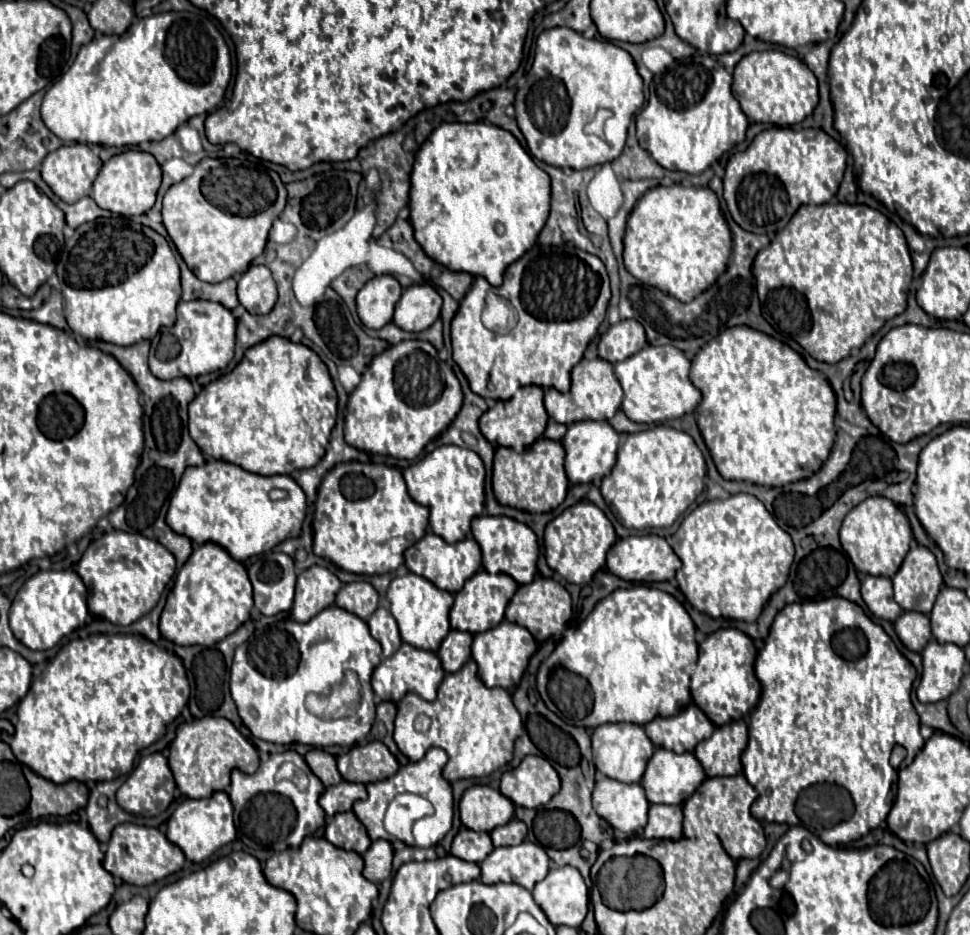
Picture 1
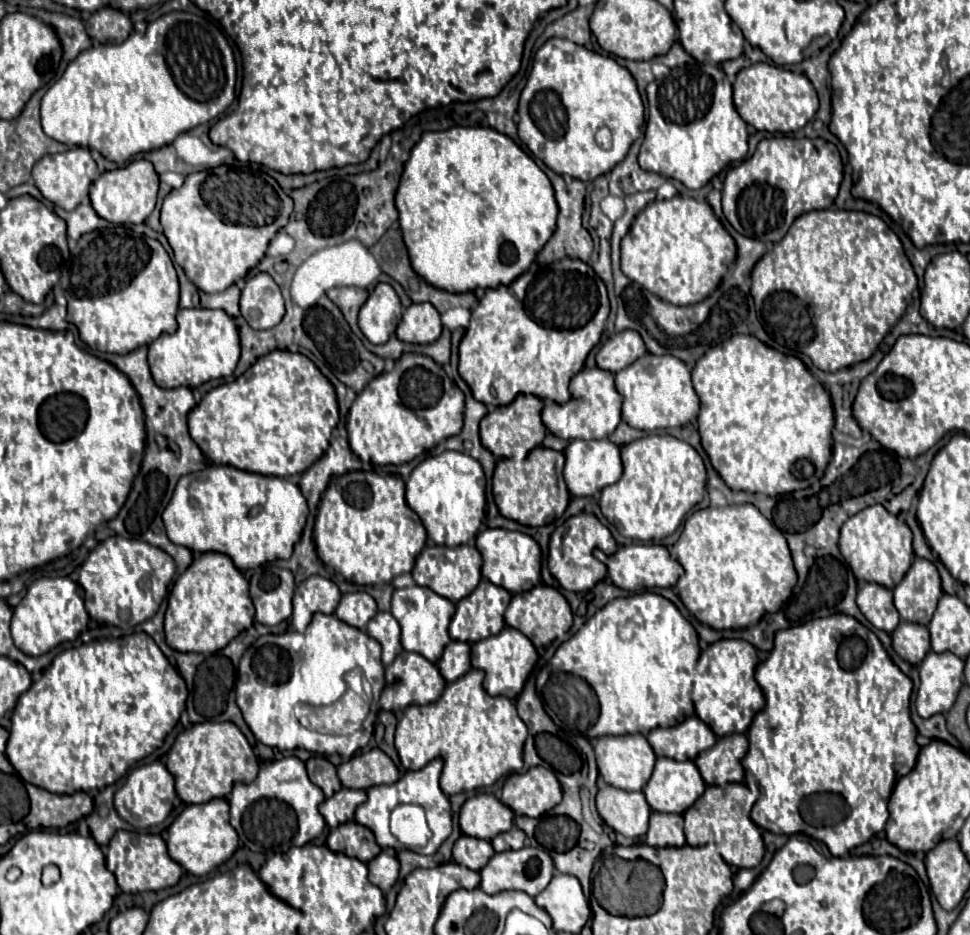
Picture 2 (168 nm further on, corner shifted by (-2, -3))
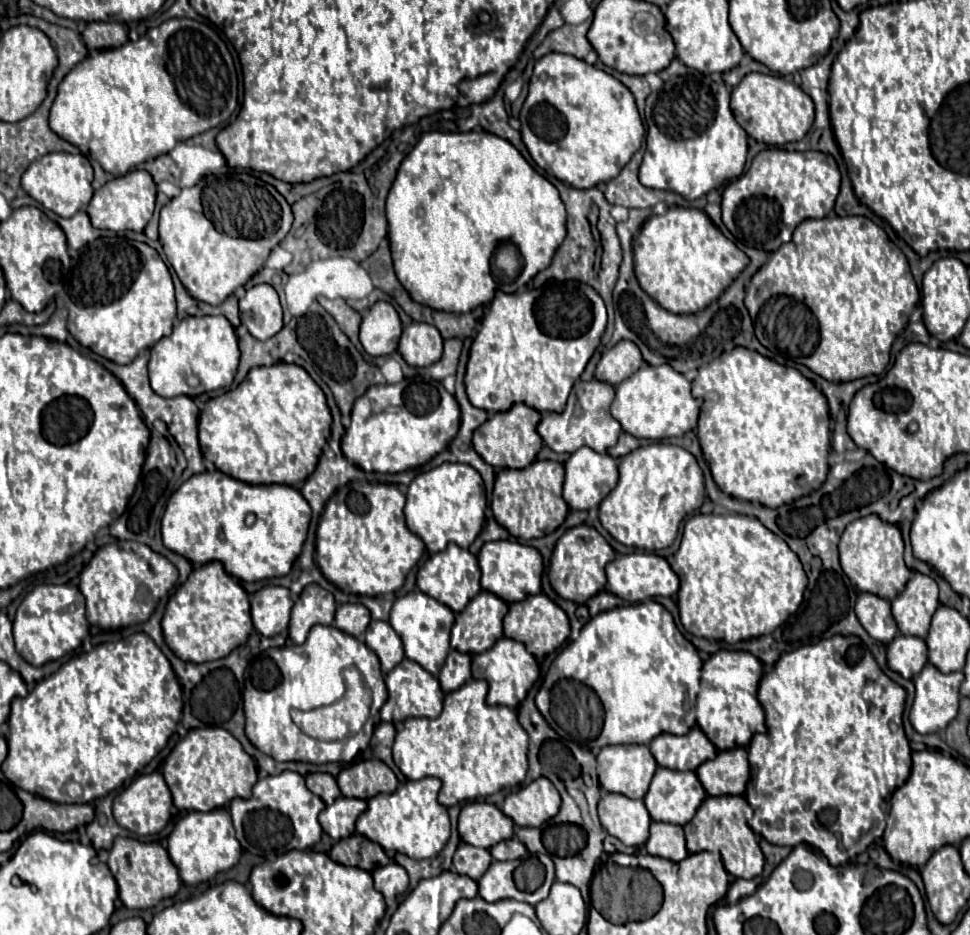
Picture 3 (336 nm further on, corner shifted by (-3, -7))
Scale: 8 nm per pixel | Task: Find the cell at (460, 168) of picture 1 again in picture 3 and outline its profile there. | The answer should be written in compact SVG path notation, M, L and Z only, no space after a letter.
M427 132L423 134L419 142L415 144L415 148L405 156L405 160L399 166L397 178L387 196L387 222L389 222L391 256L393 256L399 282L421 304L431 304L431 308L443 308L445 312L467 312L467 308L475 308L475 304L479 306L487 304L493 300L497 288L505 292L521 290L537 272L547 268L547 264L551 262L551 256L555 254L555 248L559 248L559 244L563 242L563 236L567 234L563 228L565 208L563 208L557 188L545 176L533 170L511 142L489 132L479 132L479 134L477 132Z

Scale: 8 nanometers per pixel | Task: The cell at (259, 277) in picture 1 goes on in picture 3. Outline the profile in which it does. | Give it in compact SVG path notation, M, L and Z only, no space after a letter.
M257 284L239 300L239 318L251 336L267 340L283 328L283 308L273 286Z

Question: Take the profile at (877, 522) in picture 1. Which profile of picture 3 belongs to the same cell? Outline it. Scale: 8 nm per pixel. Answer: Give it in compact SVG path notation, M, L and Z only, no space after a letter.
M877 514L863 516L845 528L839 542L839 556L843 572L859 590L883 596L885 600L893 600L911 576L911 570L903 560L901 530L895 524L881 520Z

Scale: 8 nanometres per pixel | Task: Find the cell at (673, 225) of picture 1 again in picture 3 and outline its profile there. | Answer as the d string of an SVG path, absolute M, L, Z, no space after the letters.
M671 206L663 216L653 214L645 220L639 234L633 238L633 260L635 278L643 292L647 292L659 306L673 314L693 314L707 308L707 304L717 300L719 294L749 264L747 254L741 252L731 240L727 240L703 210L683 206Z

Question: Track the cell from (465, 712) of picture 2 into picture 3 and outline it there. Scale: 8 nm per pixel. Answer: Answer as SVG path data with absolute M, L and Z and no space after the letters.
M471 680L463 688L445 694L443 712L439 718L407 718L399 728L393 744L393 760L399 770L409 780L419 780L425 776L435 776L443 782L439 792L439 802L443 806L453 806L465 800L475 800L477 796L489 796L505 786L517 786L523 782L527 772L527 746L529 736L519 724L515 710L507 706L489 706L485 702L487 682Z

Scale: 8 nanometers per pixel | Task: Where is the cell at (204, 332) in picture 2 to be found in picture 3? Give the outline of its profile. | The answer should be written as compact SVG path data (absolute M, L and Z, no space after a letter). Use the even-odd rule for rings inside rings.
M187 316L175 322L173 334L161 338L151 348L151 388L163 398L173 398L179 394L197 396L201 392L231 386L239 366L238 336L235 332L235 328L225 316ZM189 376L199 376L197 388L187 384Z

